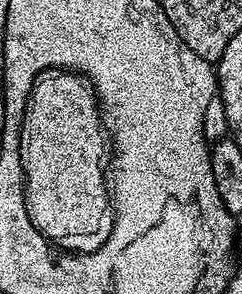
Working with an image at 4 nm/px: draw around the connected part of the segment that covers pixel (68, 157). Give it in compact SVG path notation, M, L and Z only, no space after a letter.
M50 71L39 76L30 92L30 98L26 104L24 119L20 127L20 163L22 164L22 179L26 191L26 210L30 216L30 222L36 227L36 231L40 231L46 236L46 240L50 242L51 246L72 253L91 253L99 249L108 239L114 222L114 206L108 188L108 177L104 169L102 173L102 156L105 153L107 156L108 134L102 123L97 96L86 78L74 71Z

